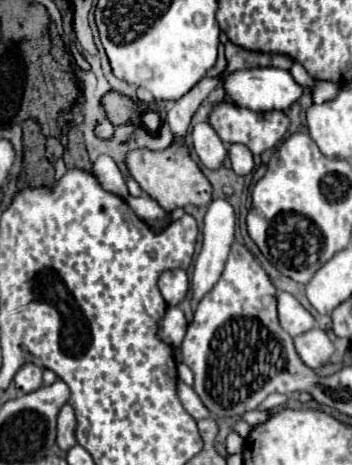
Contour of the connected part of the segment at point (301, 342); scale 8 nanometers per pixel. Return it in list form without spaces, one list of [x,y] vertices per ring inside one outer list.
[[[312,328],[296,336],[294,346],[296,346],[300,360],[312,370],[318,370],[324,364],[328,364],[330,356],[334,354],[334,346],[322,328]]]

